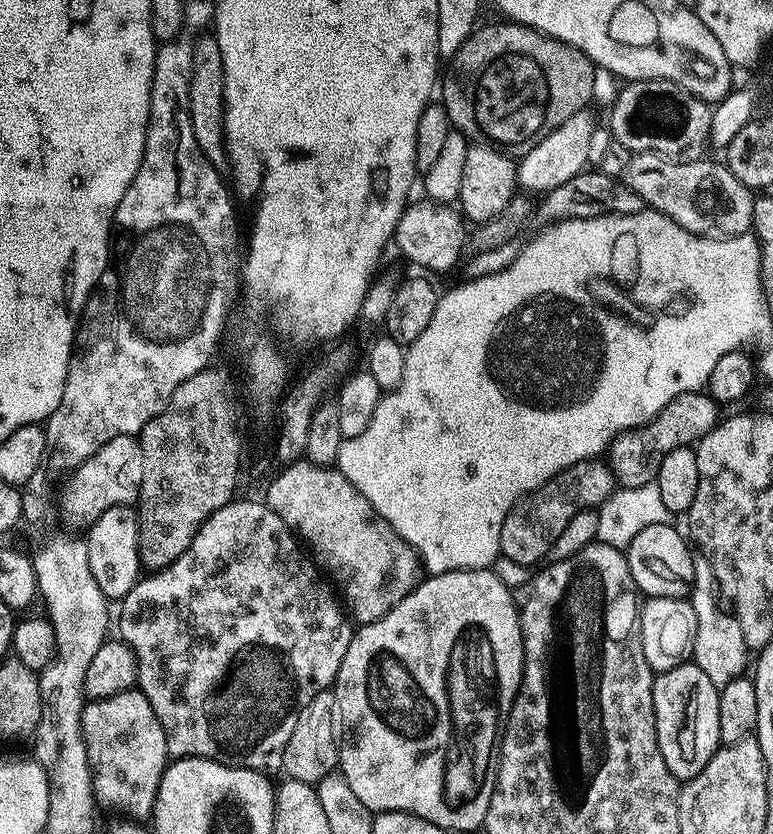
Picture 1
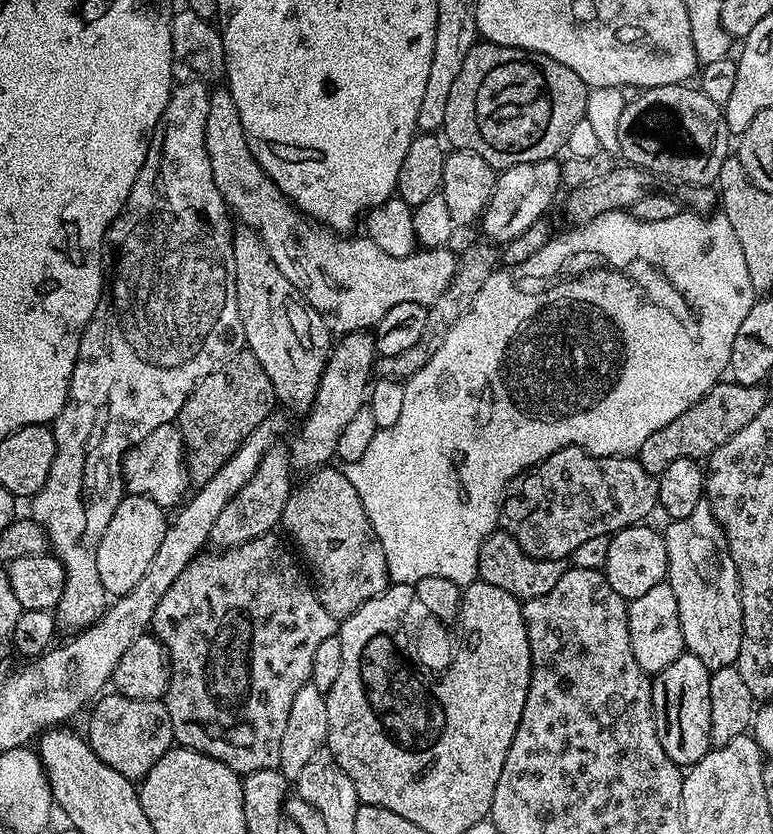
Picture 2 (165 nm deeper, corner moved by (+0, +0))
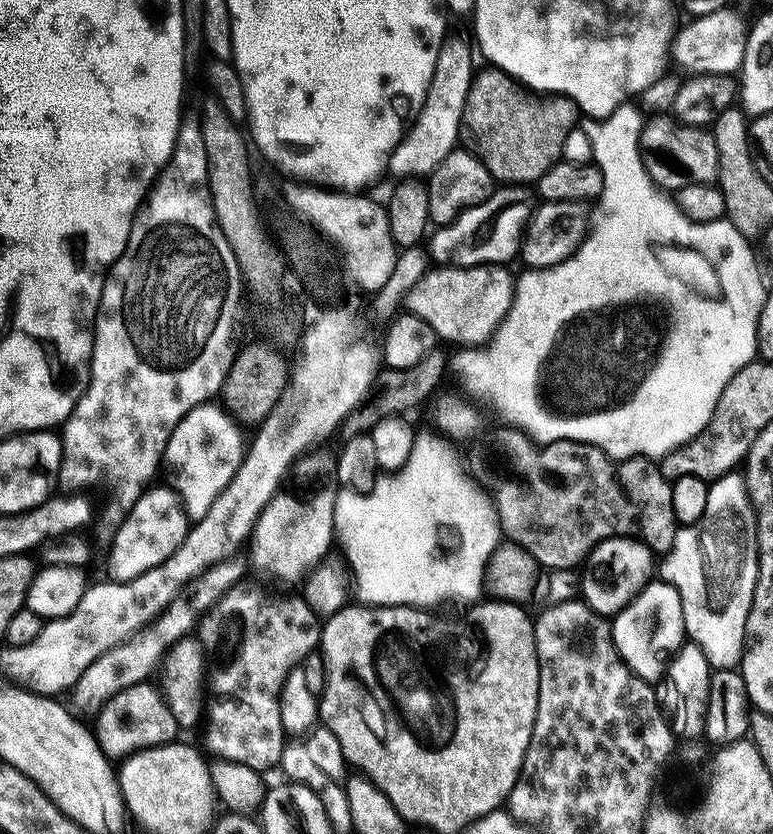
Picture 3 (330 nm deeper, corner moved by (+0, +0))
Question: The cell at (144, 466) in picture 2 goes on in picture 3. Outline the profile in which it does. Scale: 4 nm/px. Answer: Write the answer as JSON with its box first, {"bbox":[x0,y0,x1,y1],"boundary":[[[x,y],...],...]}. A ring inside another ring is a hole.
{"bbox":[162,404,246,522],"boundary":[[[199,404],[180,419],[170,434],[162,461],[163,471],[168,471],[167,483],[180,497],[184,513],[192,522],[202,519],[210,510],[220,491],[234,478],[246,451],[246,440],[240,437],[241,425],[223,407],[214,405]]]}

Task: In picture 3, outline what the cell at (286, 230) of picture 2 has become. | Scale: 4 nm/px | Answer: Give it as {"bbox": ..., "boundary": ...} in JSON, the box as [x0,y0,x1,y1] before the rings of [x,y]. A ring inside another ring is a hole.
{"bbox":[403,264,514,346],"boundary":[[[479,264],[473,268],[433,267],[405,294],[403,307],[430,325],[441,341],[449,340],[450,343],[456,344],[455,346],[478,346],[492,335],[512,305],[514,276],[504,268],[507,267],[500,264]]]}

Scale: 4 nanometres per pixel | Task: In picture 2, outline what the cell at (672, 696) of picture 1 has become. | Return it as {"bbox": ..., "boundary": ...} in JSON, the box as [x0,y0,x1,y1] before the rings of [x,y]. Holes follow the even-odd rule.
{"bbox":[652,656,712,766],"boundary":[[[679,656],[670,666],[655,673],[652,680],[652,702],[656,729],[662,750],[681,766],[696,764],[712,748],[710,738],[710,678],[712,672],[696,656]]]}

